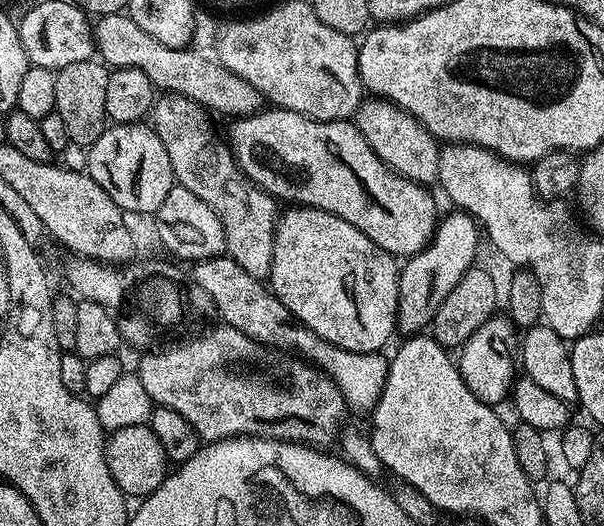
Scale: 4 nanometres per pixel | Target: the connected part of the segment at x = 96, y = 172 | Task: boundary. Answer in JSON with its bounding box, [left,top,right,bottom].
[86,122,174,216]

